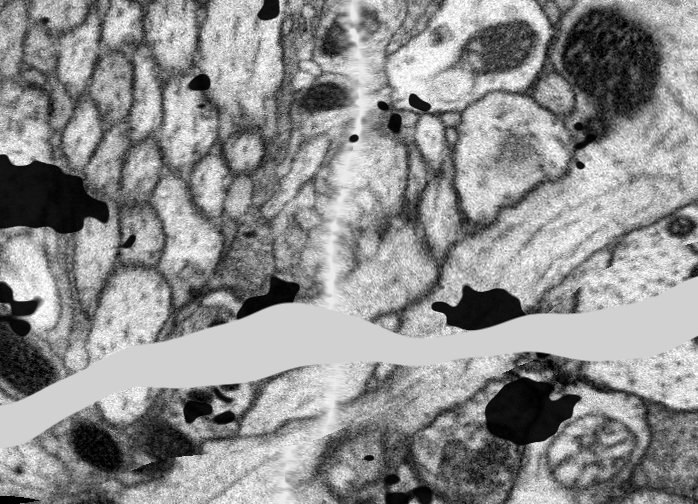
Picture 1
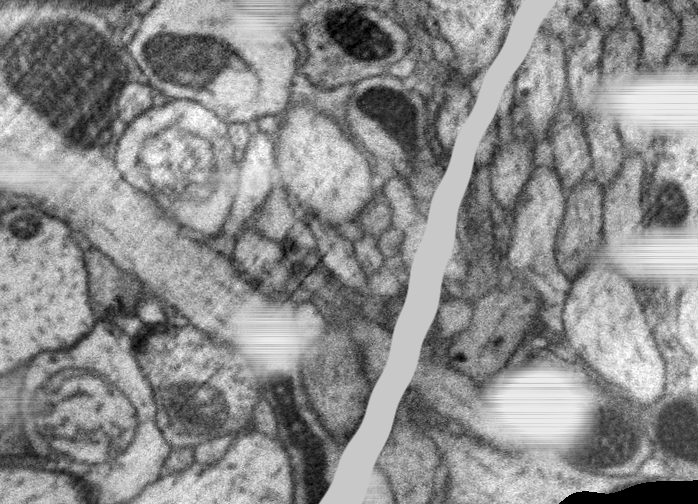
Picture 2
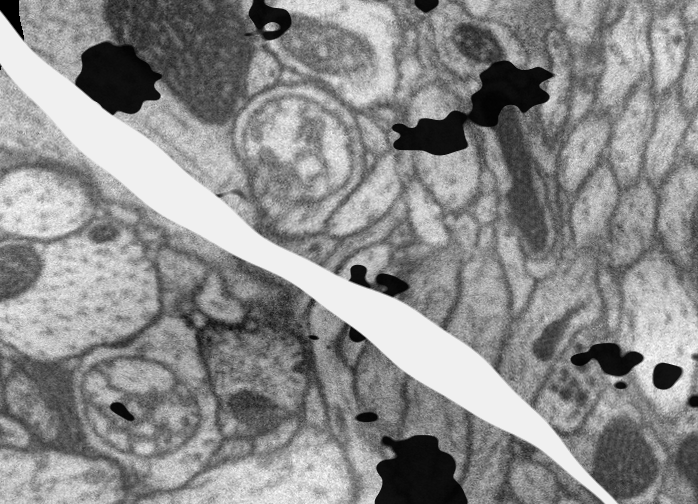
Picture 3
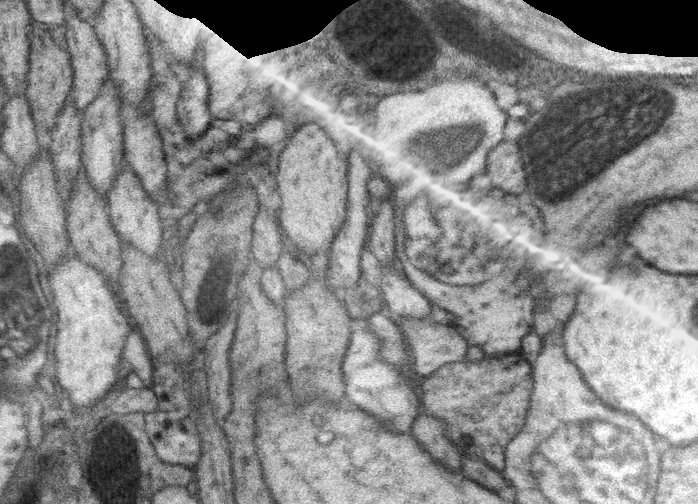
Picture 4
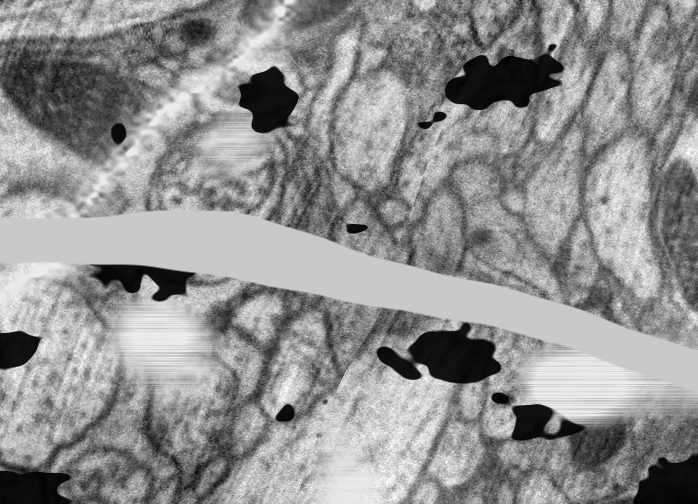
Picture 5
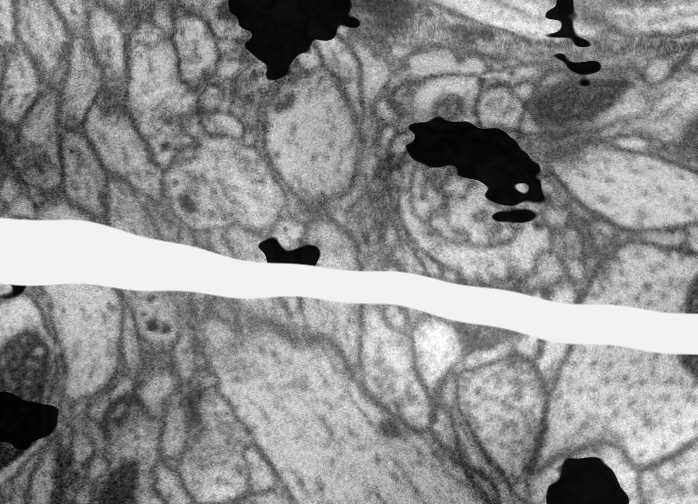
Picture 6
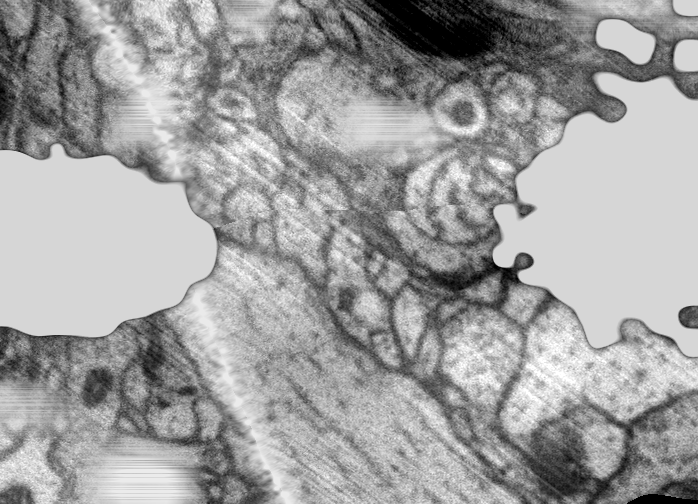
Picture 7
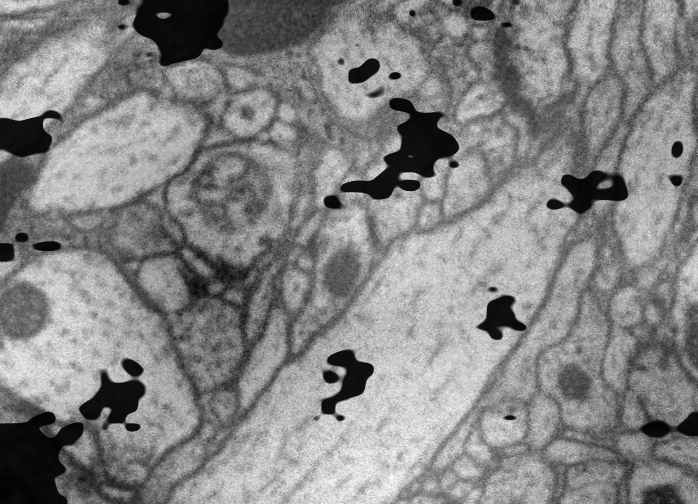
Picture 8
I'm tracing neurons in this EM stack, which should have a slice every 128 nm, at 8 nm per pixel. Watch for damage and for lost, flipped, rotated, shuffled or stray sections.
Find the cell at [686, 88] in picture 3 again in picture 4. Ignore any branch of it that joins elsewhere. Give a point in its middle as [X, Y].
[49, 82]

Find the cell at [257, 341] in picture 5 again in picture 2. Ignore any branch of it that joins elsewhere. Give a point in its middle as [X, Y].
[254, 180]

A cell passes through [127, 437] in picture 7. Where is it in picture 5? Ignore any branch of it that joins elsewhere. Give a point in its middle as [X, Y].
[460, 454]

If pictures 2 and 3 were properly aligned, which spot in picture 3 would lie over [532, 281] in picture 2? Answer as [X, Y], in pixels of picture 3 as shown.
[587, 286]

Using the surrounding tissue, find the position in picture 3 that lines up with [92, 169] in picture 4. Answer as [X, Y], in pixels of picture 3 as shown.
[642, 127]

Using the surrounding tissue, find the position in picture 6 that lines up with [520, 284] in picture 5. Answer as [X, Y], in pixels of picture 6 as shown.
[210, 391]

